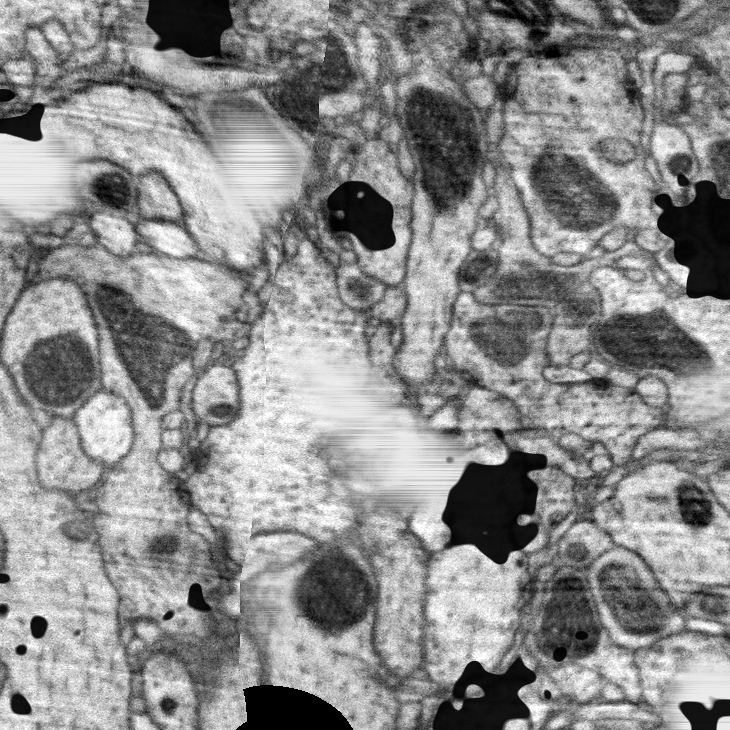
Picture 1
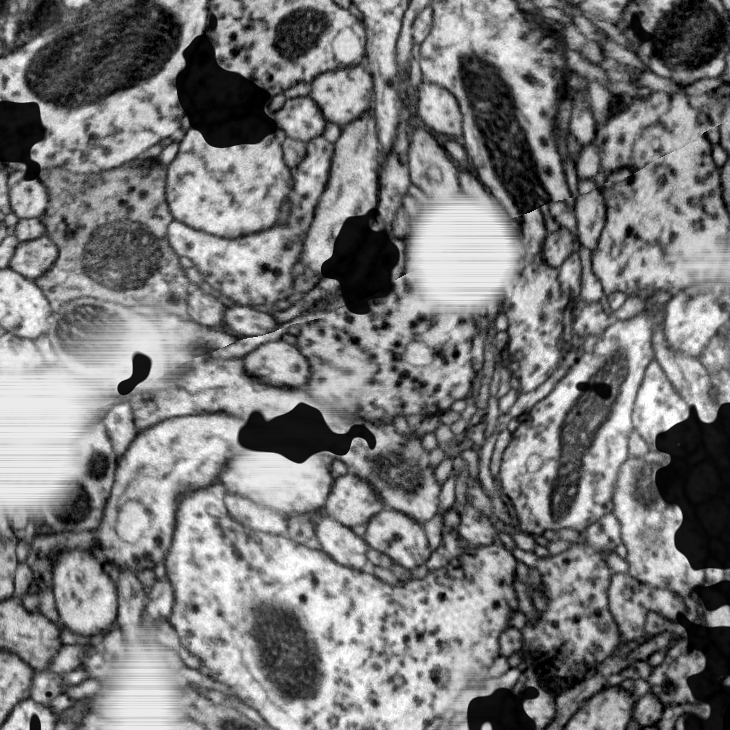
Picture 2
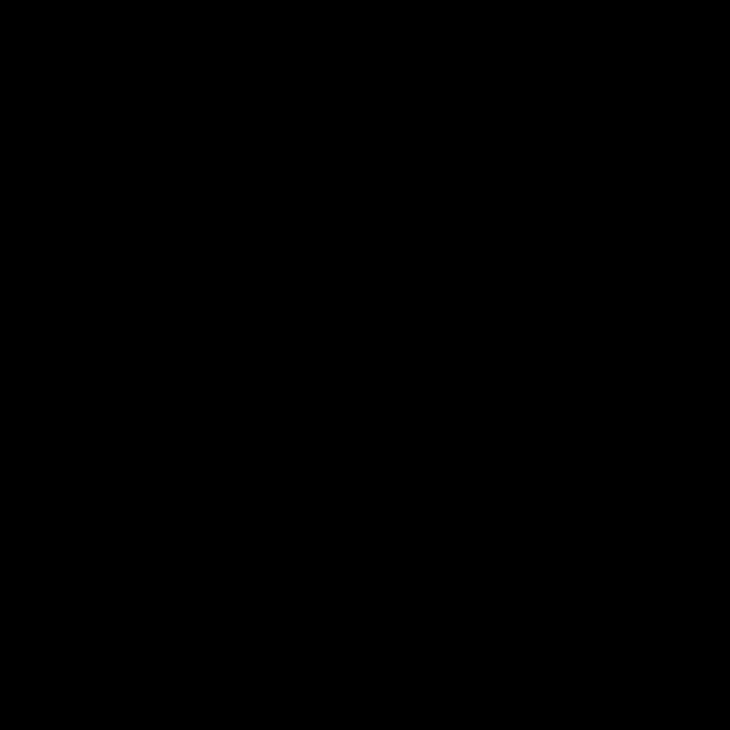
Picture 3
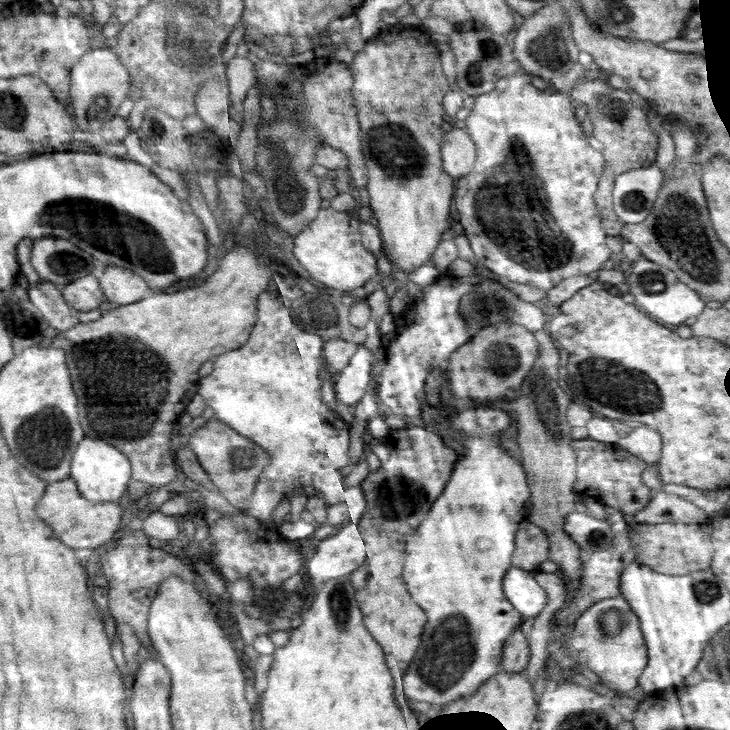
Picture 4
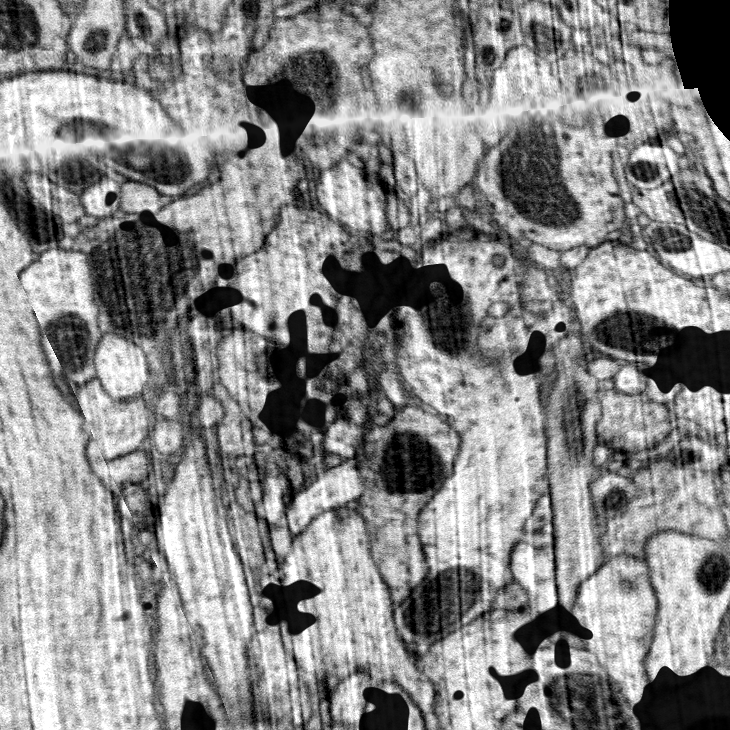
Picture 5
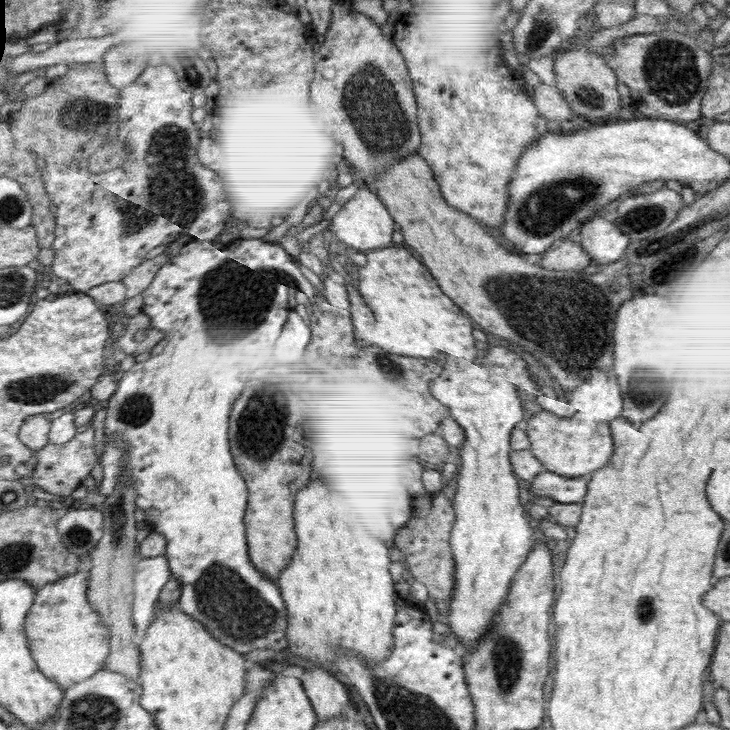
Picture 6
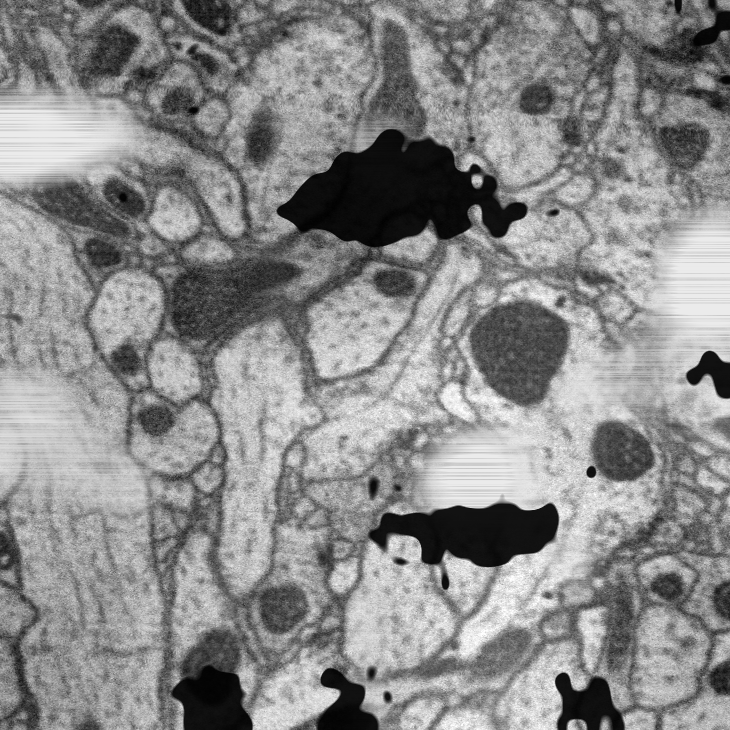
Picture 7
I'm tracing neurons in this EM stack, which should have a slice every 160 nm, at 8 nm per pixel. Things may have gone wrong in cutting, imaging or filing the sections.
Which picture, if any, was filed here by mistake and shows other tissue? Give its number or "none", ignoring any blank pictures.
2

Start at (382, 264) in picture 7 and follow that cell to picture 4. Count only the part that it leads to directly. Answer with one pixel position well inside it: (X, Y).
(269, 392)

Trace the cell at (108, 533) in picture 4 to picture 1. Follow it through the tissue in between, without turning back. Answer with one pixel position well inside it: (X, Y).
(61, 461)

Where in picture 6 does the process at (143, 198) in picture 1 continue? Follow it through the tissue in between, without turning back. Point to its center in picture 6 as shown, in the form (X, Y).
(566, 256)

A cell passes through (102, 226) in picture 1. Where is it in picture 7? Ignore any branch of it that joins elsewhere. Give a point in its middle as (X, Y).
(176, 217)

